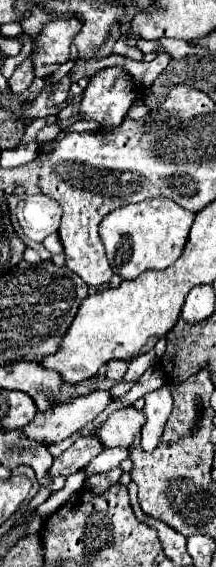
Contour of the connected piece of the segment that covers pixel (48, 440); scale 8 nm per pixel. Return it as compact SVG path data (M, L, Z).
M95 390L73 402L55 404L47 412L37 412L33 422L23 428L23 434L45 446L57 444L89 424L101 410L107 408L109 402L111 396L107 390Z

